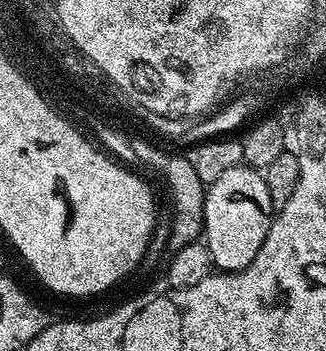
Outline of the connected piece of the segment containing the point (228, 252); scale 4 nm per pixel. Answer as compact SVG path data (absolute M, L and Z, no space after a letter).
M240 165L221 173L206 188L205 221L202 238L211 254L211 262L219 271L240 271L257 257L257 249L271 228L273 208L269 201L266 178L253 167Z

